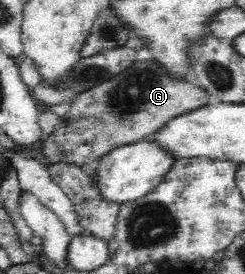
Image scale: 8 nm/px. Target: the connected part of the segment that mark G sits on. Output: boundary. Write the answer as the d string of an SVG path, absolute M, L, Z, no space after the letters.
M135 58L127 69L77 95L70 110L51 133L32 148L47 165L74 163L83 167L98 163L116 147L150 137L179 115L199 109L214 100L207 88L189 76L176 76L157 58Z

